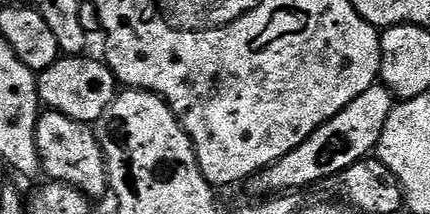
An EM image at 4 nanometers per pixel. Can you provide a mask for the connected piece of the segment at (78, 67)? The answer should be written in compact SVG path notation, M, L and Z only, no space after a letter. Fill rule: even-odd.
M63 56L48 70L38 75L39 100L47 110L56 110L78 122L93 124L109 108L115 99L117 83L115 73L107 67L106 61L94 62L88 56Z

